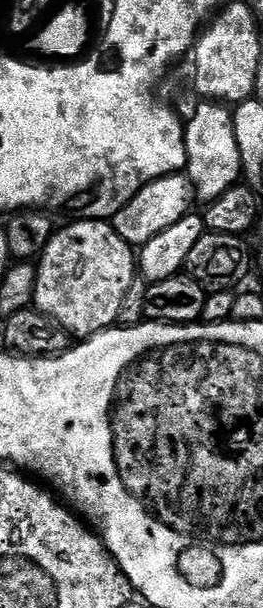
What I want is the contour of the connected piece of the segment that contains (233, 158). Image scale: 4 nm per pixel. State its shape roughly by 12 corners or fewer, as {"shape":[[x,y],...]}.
{"shape":[[208,99],[184,122],[187,180],[208,203],[242,180],[232,112]]}

